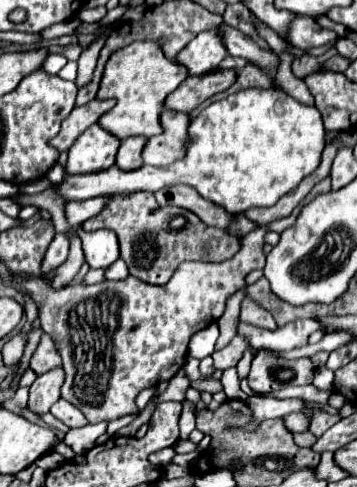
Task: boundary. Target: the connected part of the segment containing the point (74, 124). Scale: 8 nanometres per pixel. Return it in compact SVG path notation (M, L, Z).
M97 98L85 106L75 106L73 112L63 120L59 134L51 140L51 144L59 152L69 150L77 140L77 136L81 136L91 124L95 124L113 106L115 106L115 100L97 100Z

